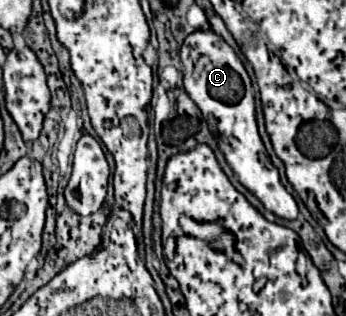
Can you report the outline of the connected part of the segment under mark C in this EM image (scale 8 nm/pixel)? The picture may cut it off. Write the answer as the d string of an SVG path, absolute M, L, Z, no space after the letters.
M198 29L184 39L180 47L180 59L184 73L184 89L198 105L202 115L208 119L208 123L214 125L216 117L216 131L220 135L218 147L224 153L232 171L238 175L238 181L248 191L252 191L262 201L262 205L274 215L282 219L296 219L299 214L297 202L280 183L278 169L272 165L258 135L254 91L240 57L220 35L216 35L214 31L206 33Z

